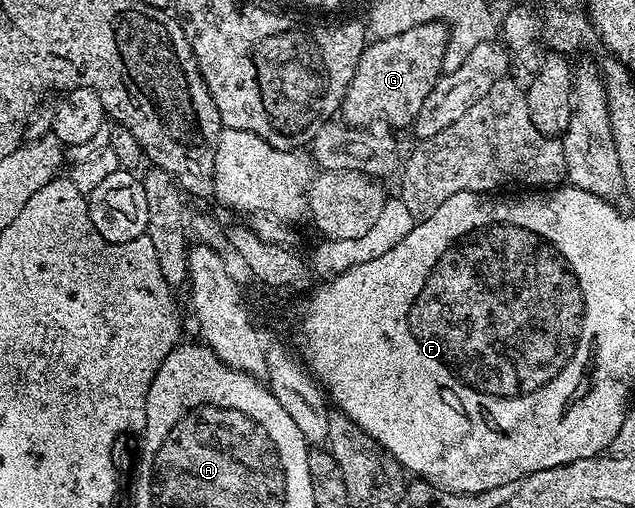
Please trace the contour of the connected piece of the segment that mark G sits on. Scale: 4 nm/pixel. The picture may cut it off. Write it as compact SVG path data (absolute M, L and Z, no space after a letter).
M442 22L416 25L398 36L374 38L359 57L355 77L341 102L340 114L350 127L384 125L389 129L408 128L415 121L427 93L442 76L443 55L447 50L449 29Z

